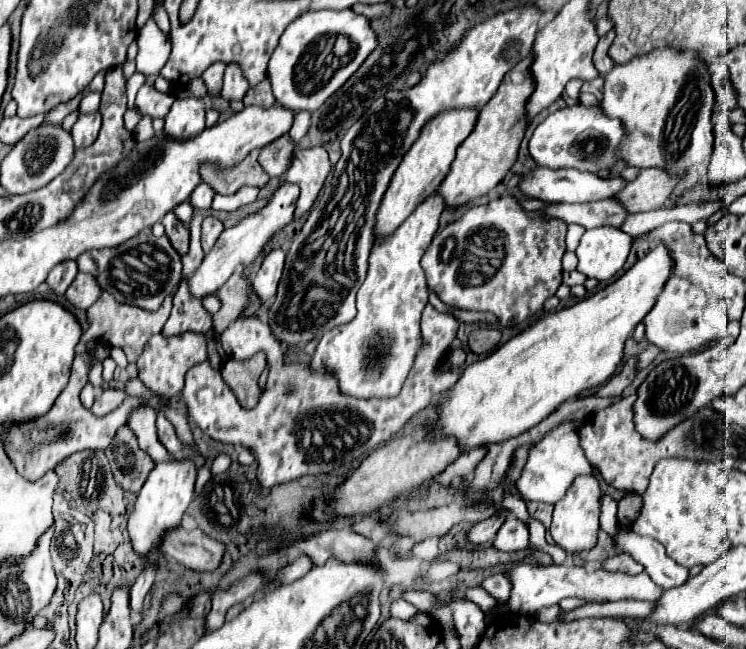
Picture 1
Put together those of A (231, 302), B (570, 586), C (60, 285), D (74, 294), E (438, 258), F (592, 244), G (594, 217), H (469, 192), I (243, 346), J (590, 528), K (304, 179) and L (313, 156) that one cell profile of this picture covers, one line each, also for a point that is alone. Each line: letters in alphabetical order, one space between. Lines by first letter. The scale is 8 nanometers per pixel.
A
B
C
D
E
F
G
H
I
J
K L

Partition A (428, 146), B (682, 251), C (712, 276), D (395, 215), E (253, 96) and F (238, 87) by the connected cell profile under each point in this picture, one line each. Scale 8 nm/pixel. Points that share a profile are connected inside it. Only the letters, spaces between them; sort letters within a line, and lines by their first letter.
A D
B C
E
F

